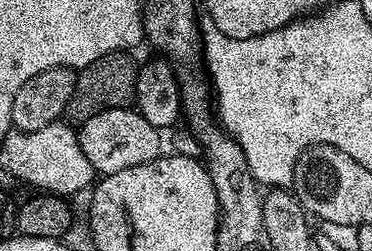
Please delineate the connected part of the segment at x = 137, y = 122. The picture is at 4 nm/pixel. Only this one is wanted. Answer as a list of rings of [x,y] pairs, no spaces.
[[[113,108],[97,112],[78,127],[77,133],[81,152],[85,152],[85,160],[89,160],[91,167],[100,175],[121,172],[121,168],[133,168],[137,164],[152,162],[161,154],[160,131],[139,115],[138,109],[135,108]]]

